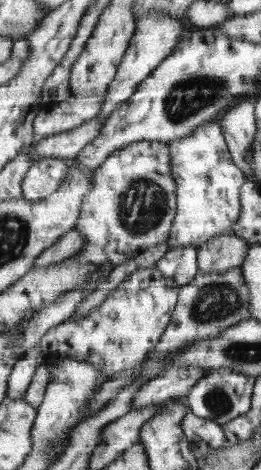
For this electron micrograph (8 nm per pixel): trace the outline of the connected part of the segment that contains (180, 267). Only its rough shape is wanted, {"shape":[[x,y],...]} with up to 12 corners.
{"shape":[[199,246],[168,249],[156,263],[188,285],[199,273]]}

